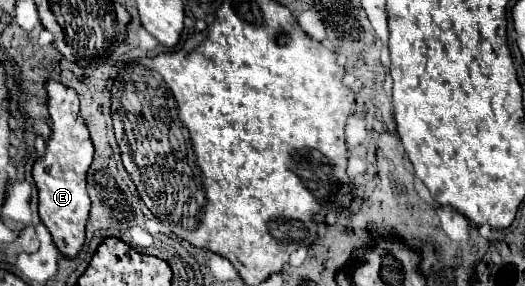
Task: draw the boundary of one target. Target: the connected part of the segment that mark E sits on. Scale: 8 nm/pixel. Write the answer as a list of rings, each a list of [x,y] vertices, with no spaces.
[[[48,81],[48,111],[52,119],[52,137],[46,145],[44,159],[34,165],[34,181],[38,187],[40,219],[48,227],[54,245],[66,259],[74,259],[86,239],[86,221],[90,213],[90,199],[86,193],[86,171],[92,165],[94,147],[88,129],[78,113],[78,97],[74,89],[64,87],[58,81]]]

